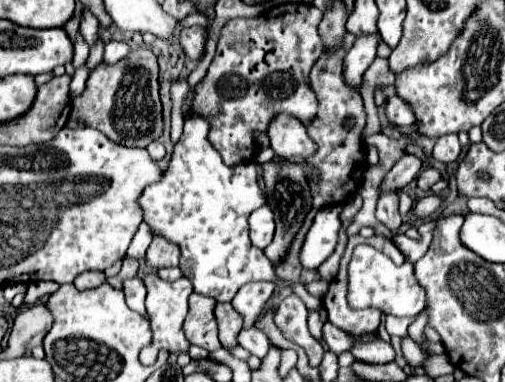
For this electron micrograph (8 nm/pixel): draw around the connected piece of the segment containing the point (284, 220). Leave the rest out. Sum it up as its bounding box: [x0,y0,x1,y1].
[264,163,312,265]

